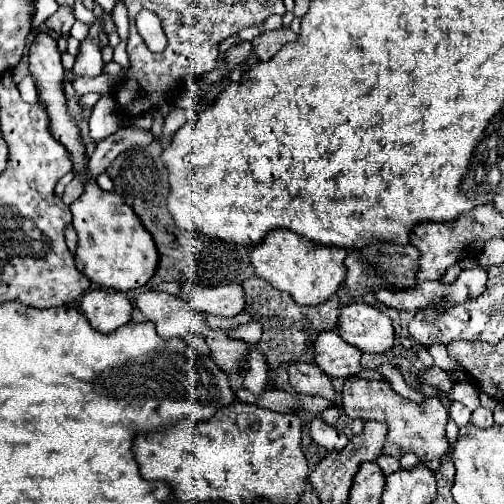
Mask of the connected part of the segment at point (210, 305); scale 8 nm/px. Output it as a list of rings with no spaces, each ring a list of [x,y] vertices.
[[[185,283],[181,297],[199,313],[235,317],[245,309],[245,291],[239,283],[229,283],[221,287],[199,287],[195,283]]]

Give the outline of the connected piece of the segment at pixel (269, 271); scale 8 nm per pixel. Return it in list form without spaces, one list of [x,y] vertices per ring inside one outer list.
[[[277,229],[277,231],[269,233],[253,249],[251,263],[259,277],[265,277],[265,281],[269,281],[275,289],[291,293],[295,303],[317,305],[317,303],[325,303],[341,287],[345,273],[347,273],[347,269],[343,265],[345,255],[347,255],[345,249],[317,245],[305,237],[297,237],[291,231]]]

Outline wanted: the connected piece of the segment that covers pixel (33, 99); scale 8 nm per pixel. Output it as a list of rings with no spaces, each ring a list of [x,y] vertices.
[[[27,75],[27,77],[19,83],[19,91],[21,91],[21,97],[25,102],[31,104],[37,103],[38,97],[35,86],[35,77],[33,77],[33,75]]]

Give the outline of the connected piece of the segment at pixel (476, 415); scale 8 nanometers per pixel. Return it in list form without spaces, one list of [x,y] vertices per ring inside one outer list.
[[[479,407],[473,411],[473,417],[471,417],[471,423],[477,425],[477,427],[483,427],[483,429],[489,429],[495,421],[493,421],[493,411],[485,409],[485,407]]]

